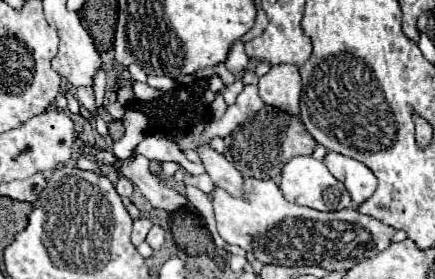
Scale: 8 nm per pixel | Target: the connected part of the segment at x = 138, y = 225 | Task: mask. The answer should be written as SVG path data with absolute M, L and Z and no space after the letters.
M139 218L139 220L135 220L135 224L133 224L133 234L131 234L131 242L137 246L137 244L141 244L143 240L145 240L145 236L147 236L147 232L151 230L151 220L149 218Z

